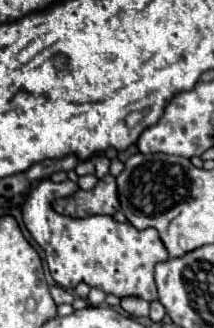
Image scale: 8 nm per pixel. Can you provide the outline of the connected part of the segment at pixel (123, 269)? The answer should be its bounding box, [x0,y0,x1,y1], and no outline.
[22,178,168,302]

